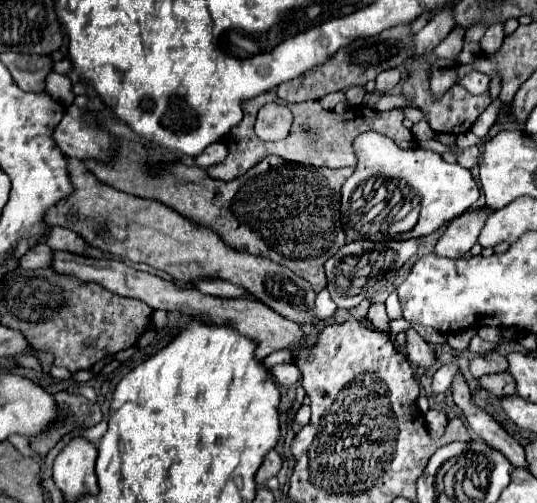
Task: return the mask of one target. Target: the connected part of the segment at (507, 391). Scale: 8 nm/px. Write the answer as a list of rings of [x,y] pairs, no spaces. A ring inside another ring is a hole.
[[[497,373],[497,375],[485,375],[479,379],[481,385],[497,395],[497,397],[503,397],[503,395],[515,395],[515,383],[513,383],[513,377],[509,373]]]

